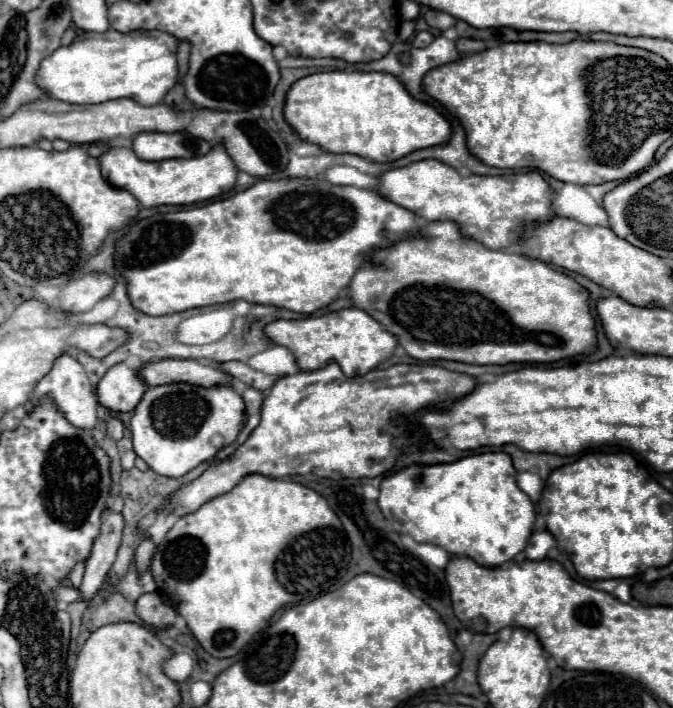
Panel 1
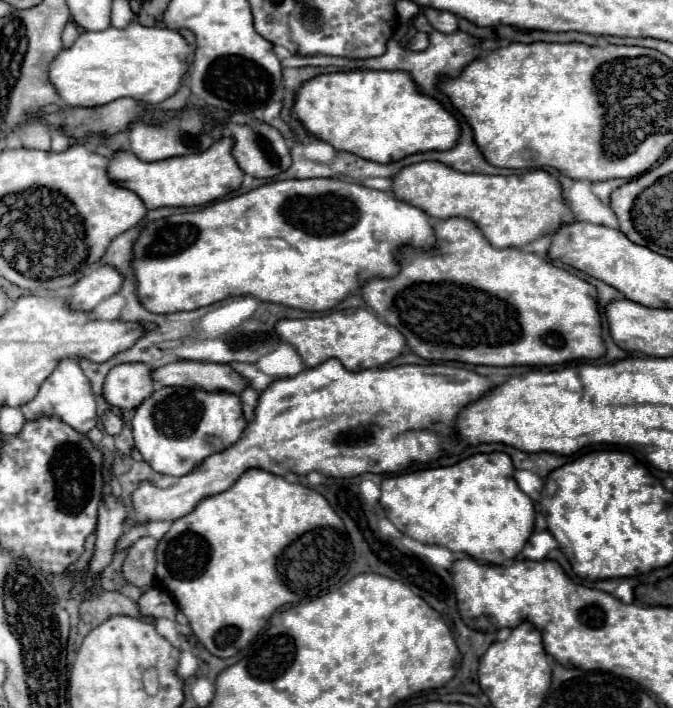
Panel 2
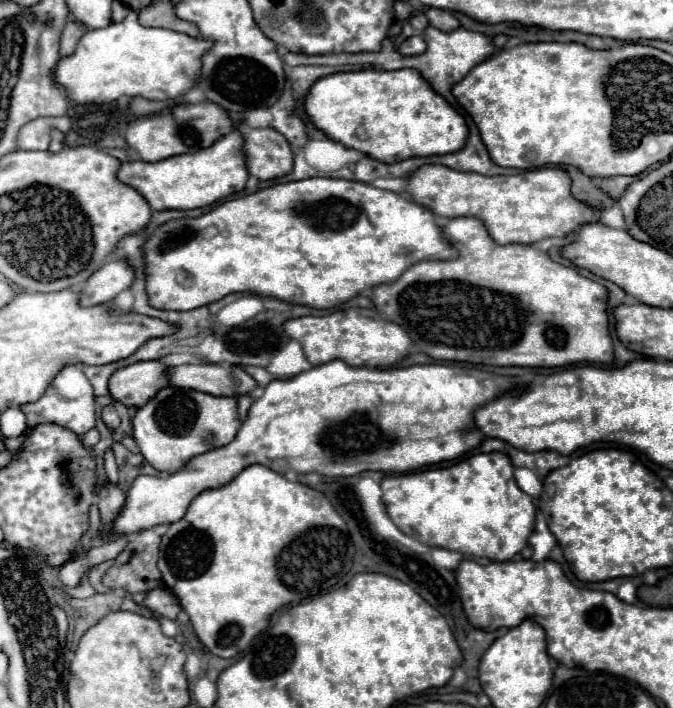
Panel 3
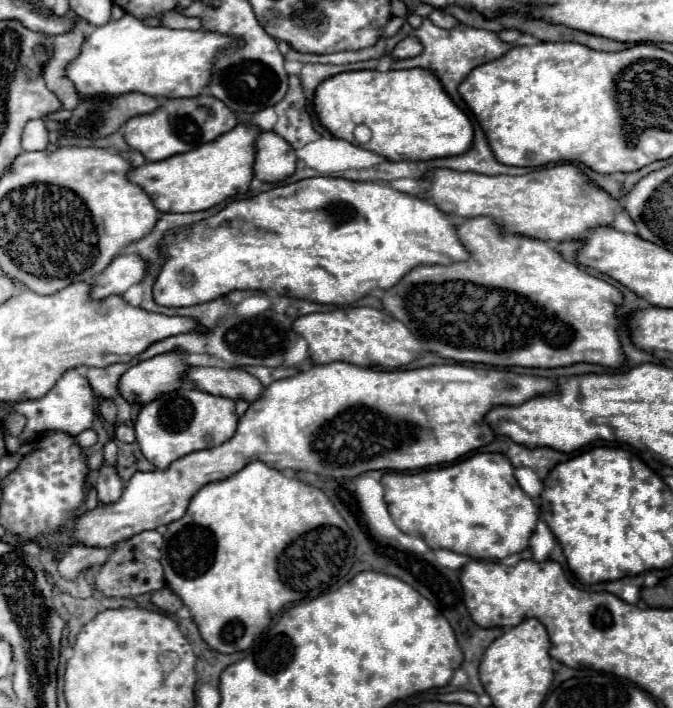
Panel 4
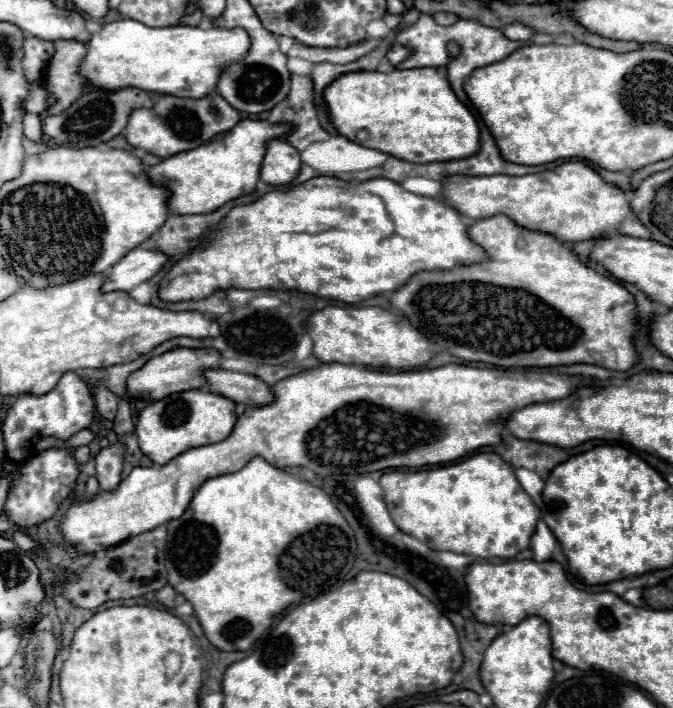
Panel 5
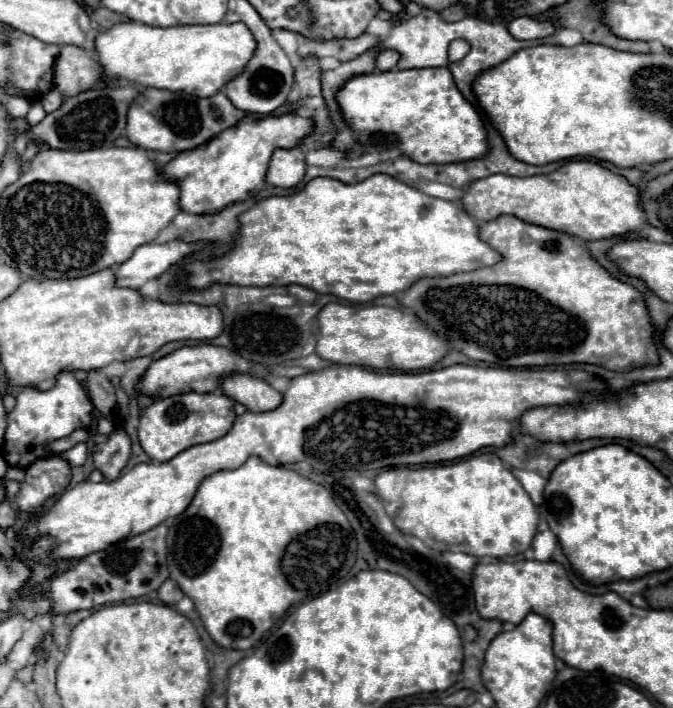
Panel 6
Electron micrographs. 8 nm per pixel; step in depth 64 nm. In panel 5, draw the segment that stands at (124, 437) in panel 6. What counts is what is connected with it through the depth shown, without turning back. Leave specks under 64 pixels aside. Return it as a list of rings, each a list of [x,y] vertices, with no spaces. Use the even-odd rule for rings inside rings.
[[[108,446],[102,448],[100,454],[96,456],[96,478],[100,484],[102,492],[114,492],[120,484],[120,472],[122,472],[122,456],[124,456],[124,446]]]

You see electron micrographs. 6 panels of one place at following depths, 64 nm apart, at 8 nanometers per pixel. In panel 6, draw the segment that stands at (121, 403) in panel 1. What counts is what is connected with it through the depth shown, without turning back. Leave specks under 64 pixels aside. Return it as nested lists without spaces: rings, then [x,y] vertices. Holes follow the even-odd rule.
[[[212,344],[184,346],[168,356],[152,360],[152,364],[146,368],[142,378],[136,382],[136,390],[152,398],[168,398],[184,392],[214,392],[224,376],[234,372],[248,372],[248,368],[250,364],[244,358],[236,356],[234,352],[228,352],[228,348],[220,348]]]

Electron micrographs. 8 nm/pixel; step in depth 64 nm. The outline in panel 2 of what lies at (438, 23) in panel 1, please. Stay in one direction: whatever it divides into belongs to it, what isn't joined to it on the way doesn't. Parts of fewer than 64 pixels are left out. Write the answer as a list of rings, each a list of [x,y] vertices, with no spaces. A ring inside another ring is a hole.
[[[426,8],[424,10],[424,16],[428,18],[430,26],[438,32],[444,32],[444,34],[452,34],[458,30],[458,18],[450,12],[442,12],[442,10],[434,10],[434,8]]]

